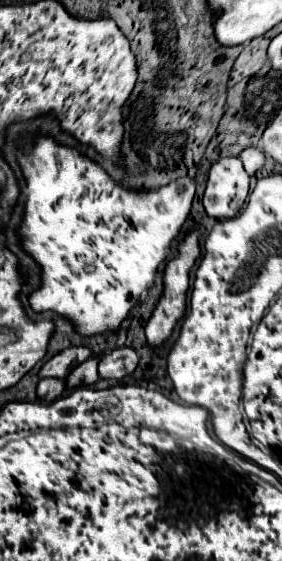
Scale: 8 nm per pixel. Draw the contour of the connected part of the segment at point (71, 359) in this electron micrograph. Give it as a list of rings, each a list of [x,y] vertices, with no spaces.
[[[71,346],[59,354],[55,354],[51,360],[47,360],[41,368],[43,378],[67,378],[67,374],[81,362],[85,362],[91,356],[91,350],[85,346]]]

